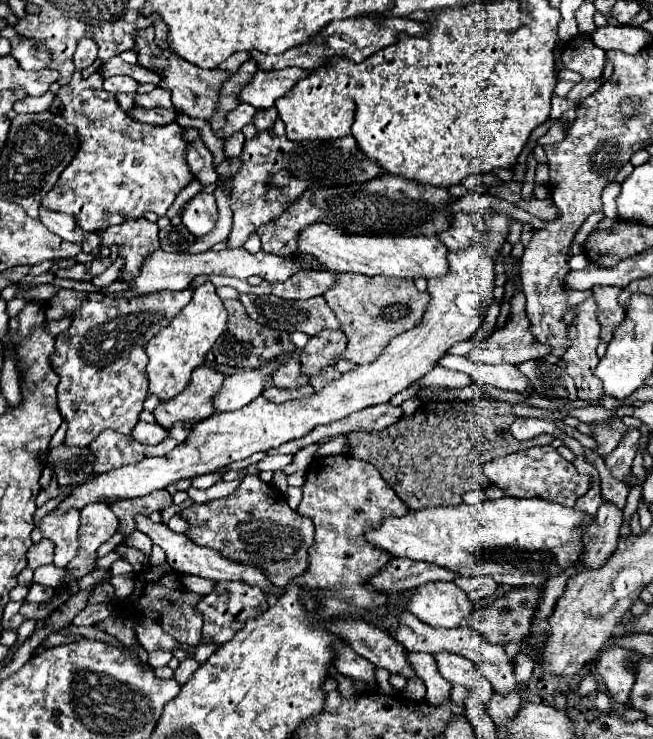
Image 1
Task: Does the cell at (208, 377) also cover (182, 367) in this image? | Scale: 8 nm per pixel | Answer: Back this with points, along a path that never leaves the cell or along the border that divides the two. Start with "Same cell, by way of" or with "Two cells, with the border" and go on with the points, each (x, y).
Two cells, with the border (161, 401), (172, 401), (172, 398), (183, 393), (190, 383), (192, 372), (196, 368), (206, 365)

